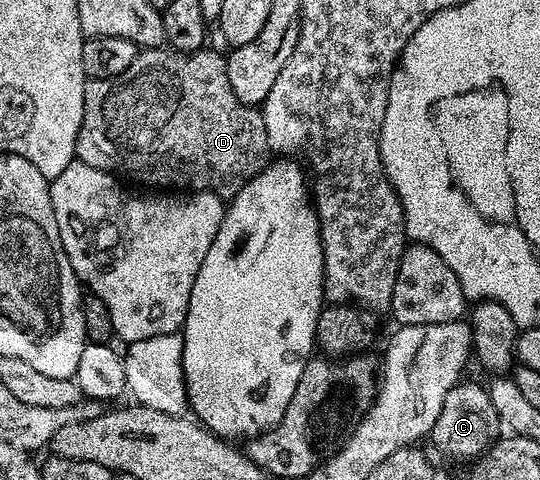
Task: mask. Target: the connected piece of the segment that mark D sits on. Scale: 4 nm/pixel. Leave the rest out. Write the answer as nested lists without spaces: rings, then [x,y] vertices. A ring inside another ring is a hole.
[[[141,49],[138,50],[135,61],[119,77],[110,79],[90,79],[85,84],[85,96],[83,97],[83,121],[77,138],[76,158],[82,163],[91,165],[100,171],[107,171],[114,176],[126,175],[137,183],[146,183],[149,189],[172,189],[177,193],[192,193],[194,191],[210,191],[212,195],[218,195],[223,201],[228,201],[247,185],[270,162],[271,152],[269,138],[267,137],[267,125],[263,125],[263,117],[260,110],[252,103],[239,101],[235,97],[235,89],[231,89],[231,81],[227,77],[226,56],[217,51],[202,49],[182,53],[172,49]]]

